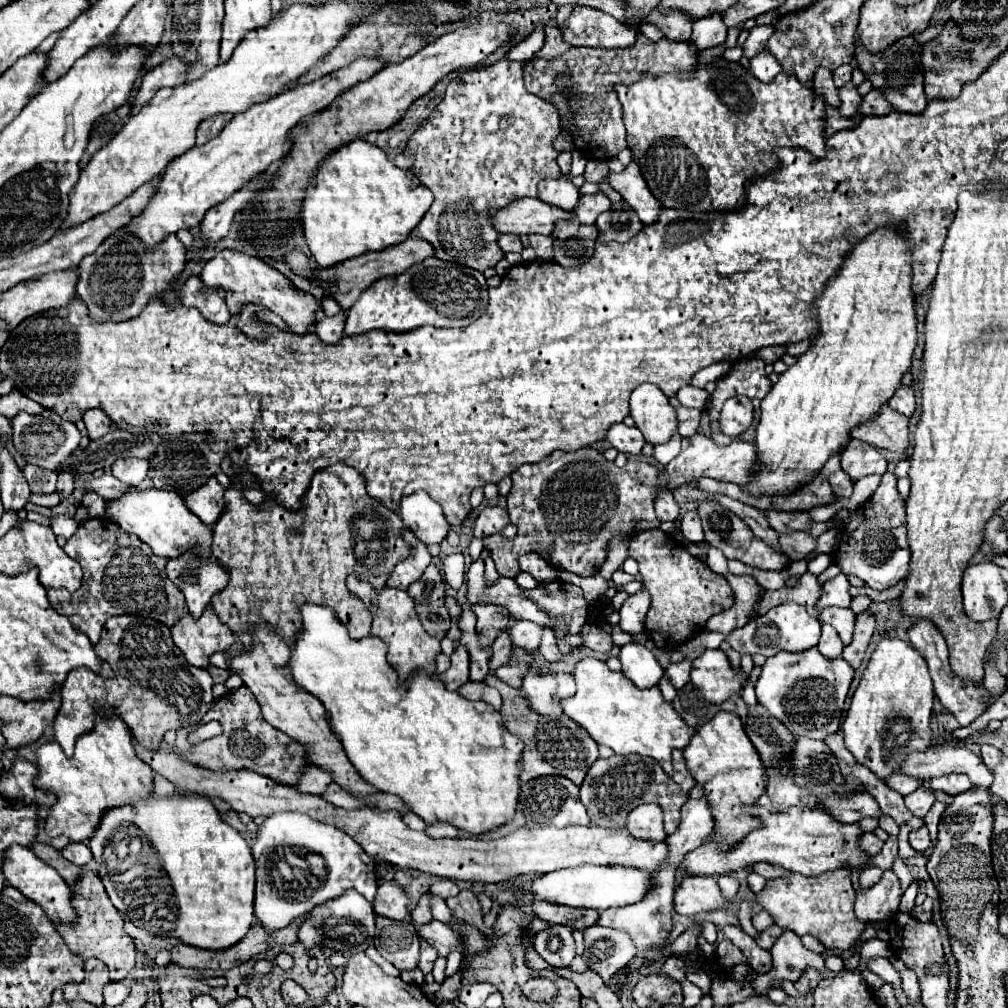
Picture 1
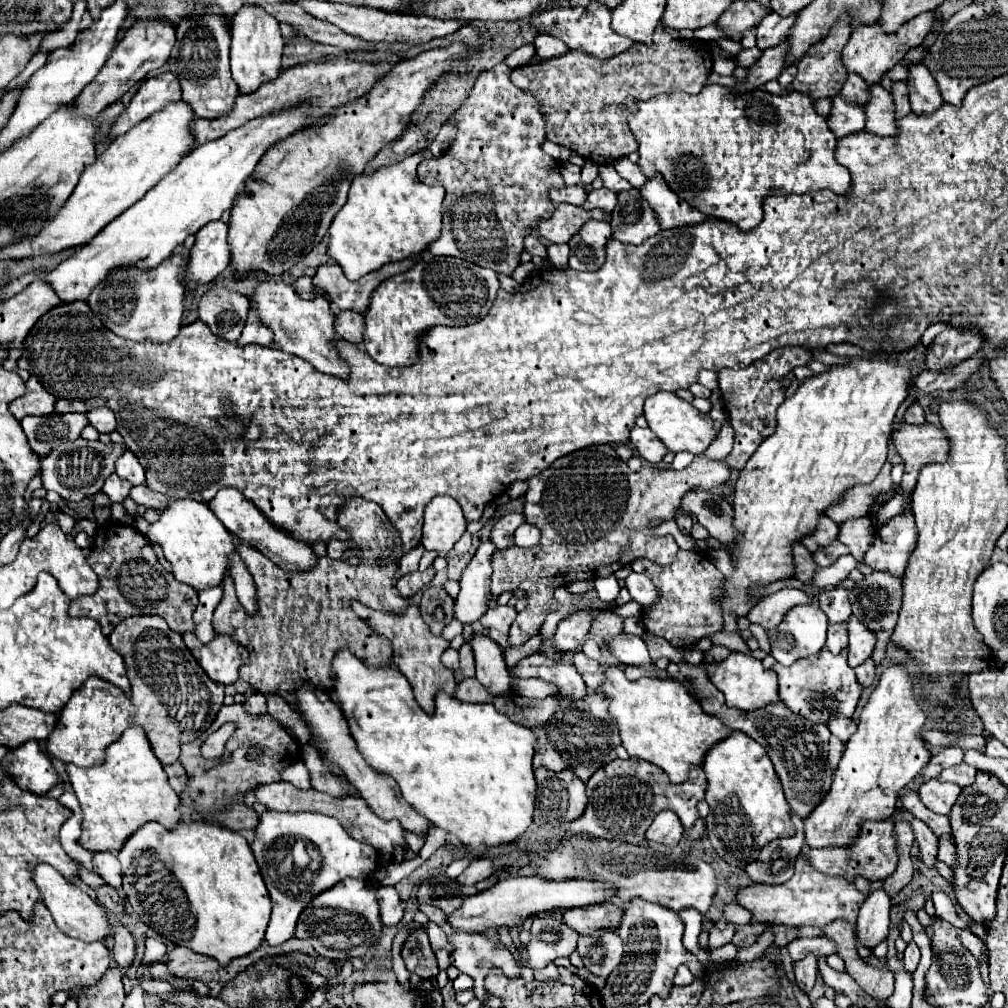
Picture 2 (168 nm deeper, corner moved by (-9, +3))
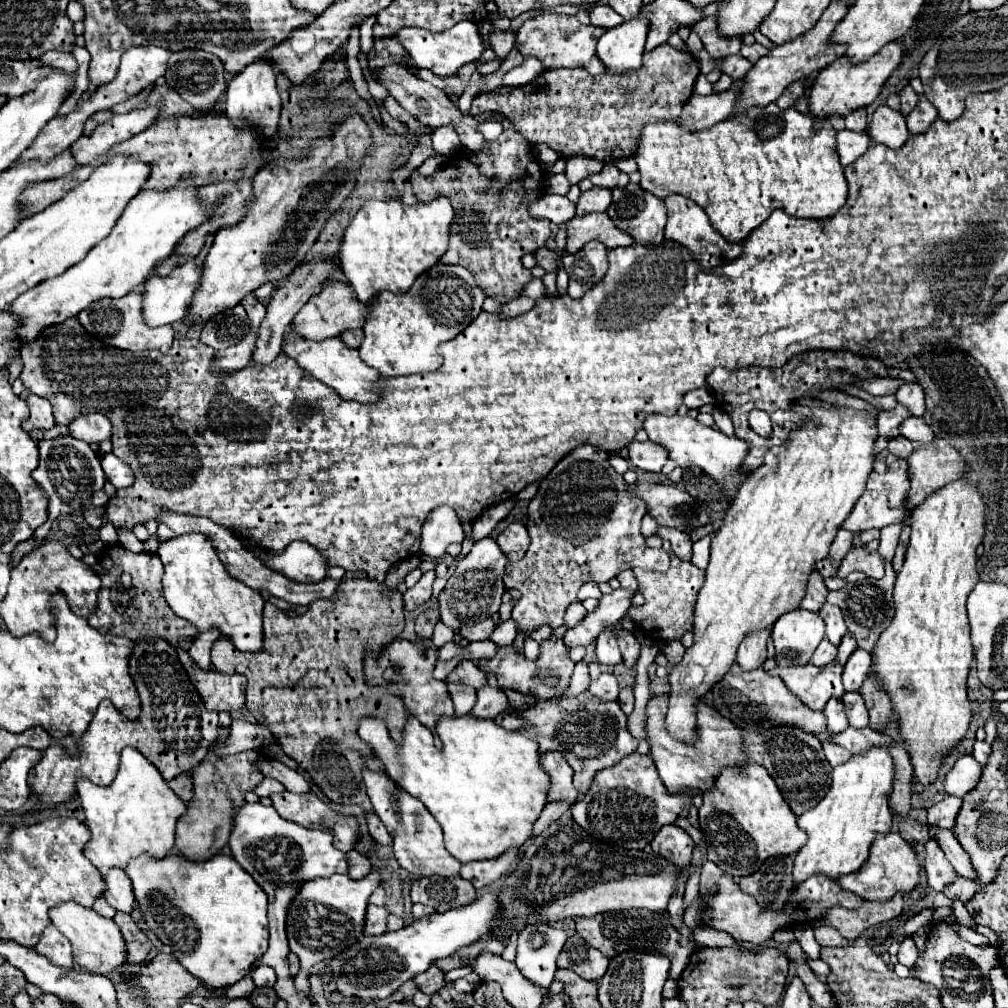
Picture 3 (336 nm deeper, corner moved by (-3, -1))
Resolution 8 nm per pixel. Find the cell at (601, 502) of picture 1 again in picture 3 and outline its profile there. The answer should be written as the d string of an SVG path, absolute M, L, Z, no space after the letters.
M582 445L568 453L560 463L556 463L548 477L542 479L540 491L528 507L528 533L532 539L530 549L524 559L510 563L504 575L504 585L522 593L522 599L512 609L512 619L520 625L520 631L534 631L544 623L552 627L564 625L564 613L570 603L574 603L580 585L586 581L610 581L620 571L634 567L666 571L670 567L668 553L664 549L652 549L646 545L646 541L640 541L640 523L644 515L644 503L636 497L630 497L626 481L612 469L604 449Z

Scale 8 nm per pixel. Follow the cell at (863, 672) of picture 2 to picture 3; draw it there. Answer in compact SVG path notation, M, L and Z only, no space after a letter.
M846 693L842 697L842 701L844 701L844 707L846 707L846 717L848 717L850 727L854 727L854 729L866 727L868 725L868 711L864 707L862 695L860 693Z

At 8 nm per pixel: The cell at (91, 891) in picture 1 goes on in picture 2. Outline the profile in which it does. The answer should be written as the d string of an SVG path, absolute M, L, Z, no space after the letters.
M116 923L114 925L114 933L112 933L112 939L114 939L114 945L112 945L112 959L128 969L136 957L136 943L134 943L134 937L132 933L128 931L128 927L124 927L122 923Z

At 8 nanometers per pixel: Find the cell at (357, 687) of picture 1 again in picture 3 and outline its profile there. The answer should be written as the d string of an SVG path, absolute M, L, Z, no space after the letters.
M470 715L440 719L440 723L436 725L436 733L442 741L442 751L434 747L432 731L412 717L408 717L408 723L404 727L402 745L396 745L390 739L388 729L380 719L364 717L360 719L358 727L360 739L374 747L376 755L384 761L390 779L396 781L402 791L408 791L410 795L426 803L428 811L434 815L444 831L446 849L460 863L496 859L506 851L524 845L532 837L532 825L538 821L544 805L548 803L546 795L550 787L550 777L540 765L538 743L524 737L520 731L508 731L496 725L492 719L472 719Z

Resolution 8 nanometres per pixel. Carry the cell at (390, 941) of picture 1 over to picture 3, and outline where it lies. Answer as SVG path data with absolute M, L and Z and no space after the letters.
M432 965L428 971L416 975L414 981L416 981L418 989L420 989L422 993L426 993L426 995L434 995L434 993L438 993L438 991L446 985L444 973L442 973L440 969L436 969L436 965Z

